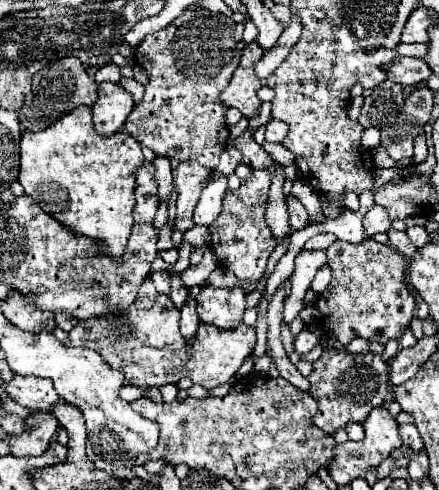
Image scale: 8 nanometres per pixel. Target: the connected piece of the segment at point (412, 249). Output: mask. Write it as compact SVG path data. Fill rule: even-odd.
M390 229L388 231L388 239L390 239L390 245L396 251L400 251L406 259L410 259L412 255L416 255L416 251L418 251L418 247L408 239L406 231L394 231L394 229Z

